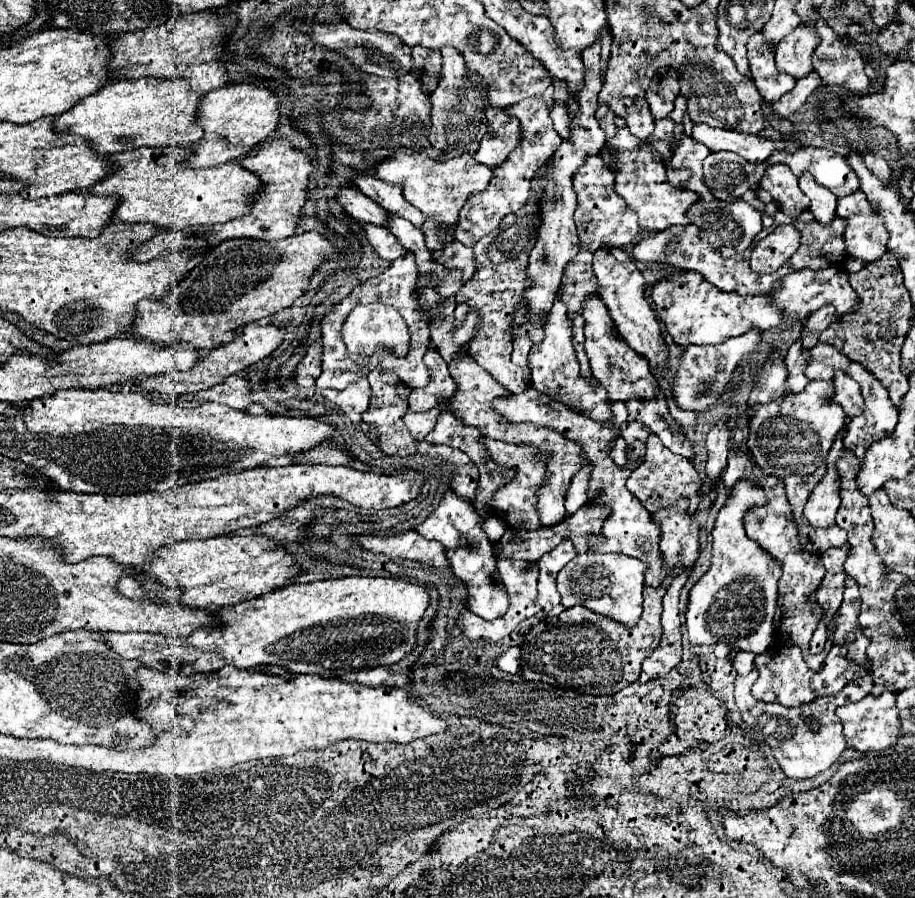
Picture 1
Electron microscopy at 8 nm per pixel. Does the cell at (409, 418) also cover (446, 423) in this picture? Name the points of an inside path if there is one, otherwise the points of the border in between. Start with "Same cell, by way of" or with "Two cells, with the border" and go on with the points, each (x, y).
Two cells, with the border (424, 440), (424, 437), (435, 427), (438, 415), (441, 413), (442, 410)

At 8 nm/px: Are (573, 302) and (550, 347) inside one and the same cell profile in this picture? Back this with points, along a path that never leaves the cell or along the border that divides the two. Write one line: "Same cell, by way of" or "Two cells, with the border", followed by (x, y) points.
Two cells, with the border (559, 295), (560, 299), (566, 304), (568, 315), (572, 322), (572, 343), (580, 364), (580, 375), (591, 381)

